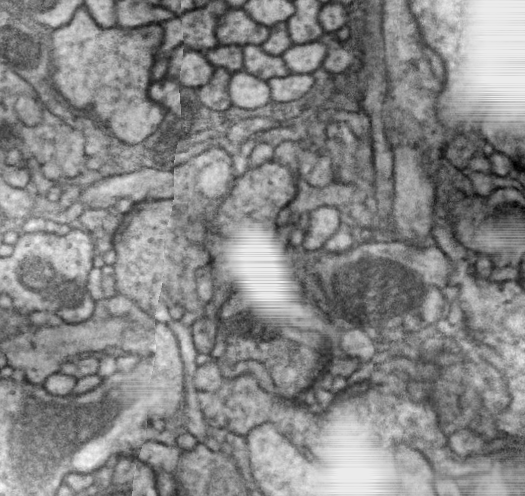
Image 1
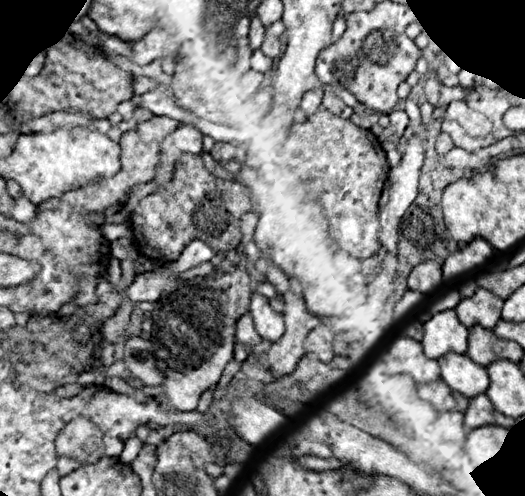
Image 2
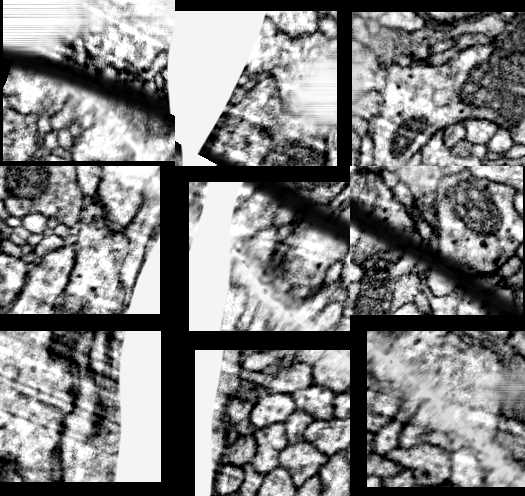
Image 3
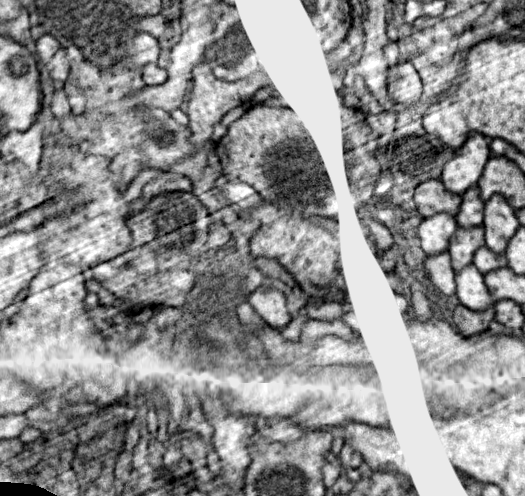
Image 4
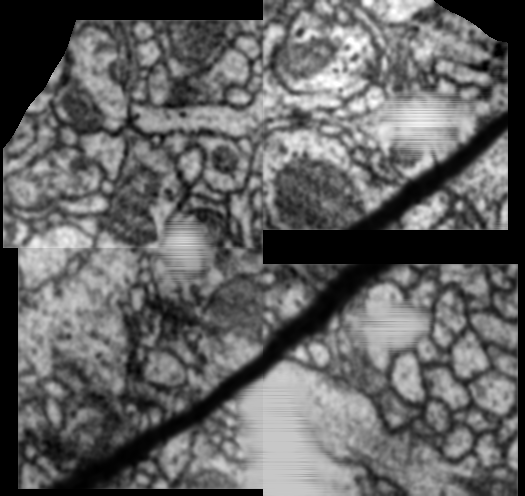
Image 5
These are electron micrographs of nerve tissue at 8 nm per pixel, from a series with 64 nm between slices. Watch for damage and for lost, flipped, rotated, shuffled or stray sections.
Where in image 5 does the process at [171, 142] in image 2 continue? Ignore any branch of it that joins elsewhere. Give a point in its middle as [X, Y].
[189, 166]

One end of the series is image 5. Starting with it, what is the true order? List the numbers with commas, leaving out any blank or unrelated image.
5, 4, 3, 1, 2

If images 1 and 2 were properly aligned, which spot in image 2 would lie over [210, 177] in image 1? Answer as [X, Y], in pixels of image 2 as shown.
[351, 230]

